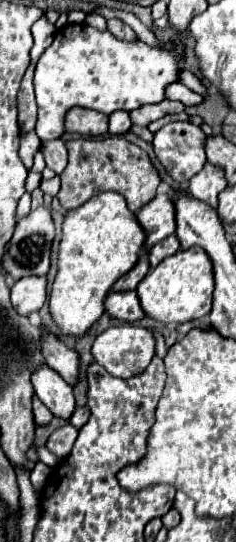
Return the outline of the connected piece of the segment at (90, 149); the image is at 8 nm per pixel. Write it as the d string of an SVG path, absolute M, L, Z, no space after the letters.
M105 137L105 139L75 139L67 143L69 165L61 173L61 191L57 195L63 209L77 209L93 195L103 191L117 191L127 199L127 205L137 213L147 205L161 183L159 171L153 167L149 155L137 145L129 143L123 137Z

